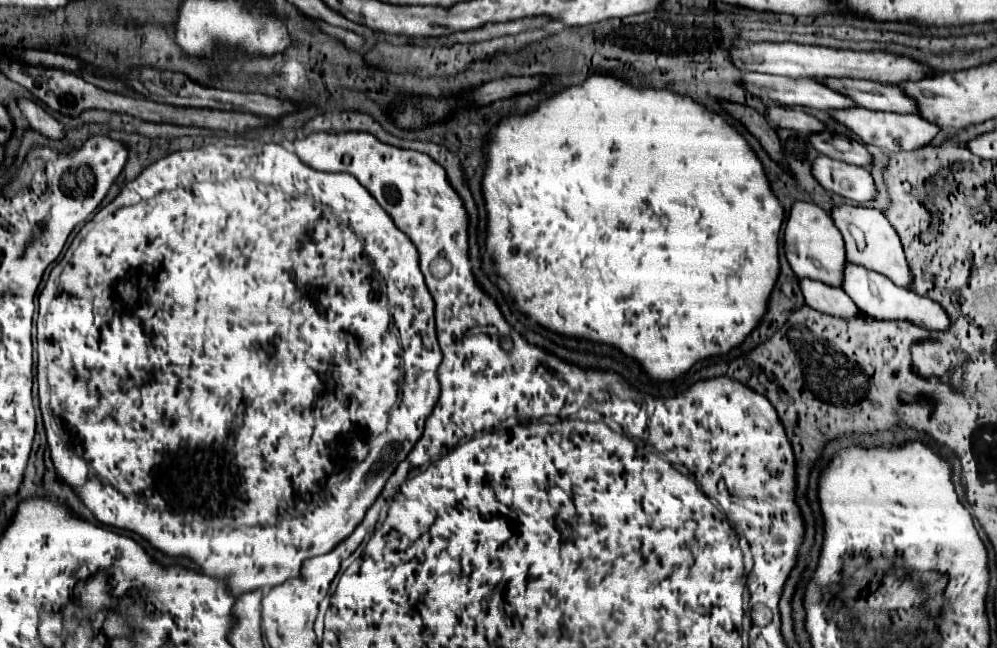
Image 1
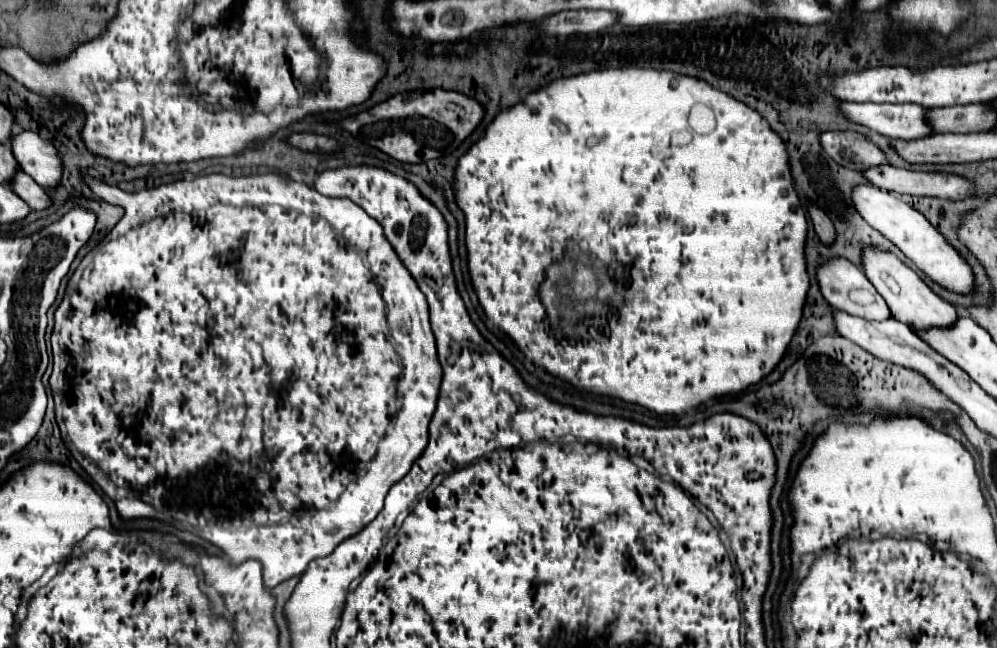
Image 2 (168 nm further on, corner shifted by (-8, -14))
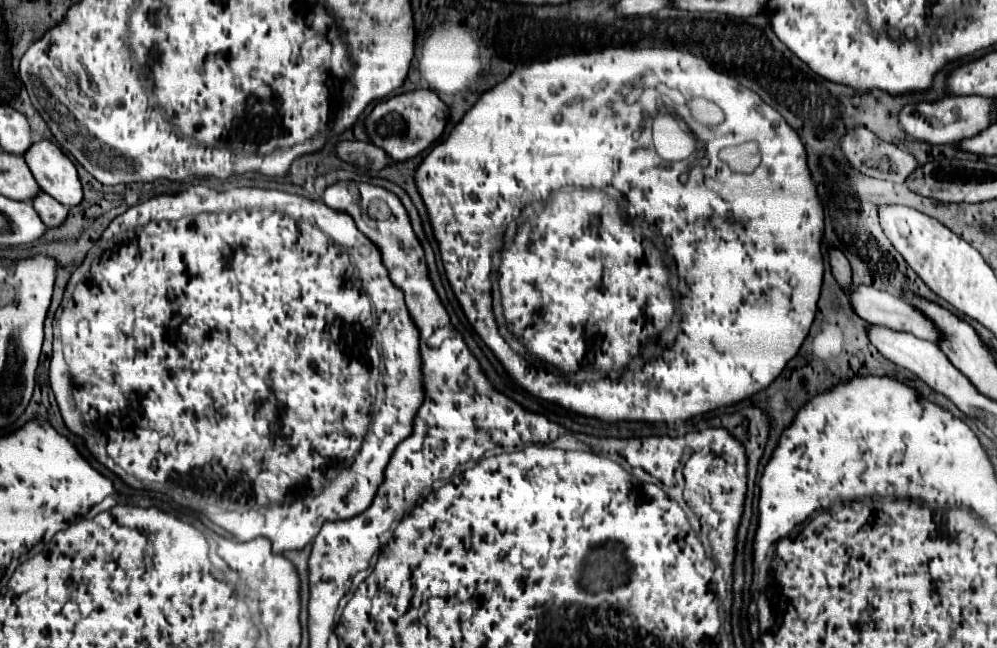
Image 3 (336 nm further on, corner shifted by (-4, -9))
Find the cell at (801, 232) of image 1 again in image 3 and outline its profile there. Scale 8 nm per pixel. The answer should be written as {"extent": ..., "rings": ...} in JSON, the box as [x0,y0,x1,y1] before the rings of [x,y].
{"extent":[850,285,944,343],"rings":[[[860,285],[852,291],[850,295],[850,303],[854,307],[854,311],[866,319],[868,323],[874,323],[874,325],[884,325],[888,329],[894,329],[894,331],[904,331],[904,333],[912,333],[914,337],[918,339],[924,339],[924,341],[930,341],[930,343],[940,343],[944,339],[942,331],[932,323],[932,319],[928,319],[918,307],[910,305],[908,301],[904,301],[902,297],[894,297],[886,291],[878,291],[878,289],[872,289],[872,287],[866,287],[866,285]]]}

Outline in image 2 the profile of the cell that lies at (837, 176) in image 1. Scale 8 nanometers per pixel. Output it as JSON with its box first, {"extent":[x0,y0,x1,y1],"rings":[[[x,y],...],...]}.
{"extent":[852,184,974,294],"rings":[[[860,184],[860,186],[852,188],[852,206],[856,208],[856,212],[872,228],[876,228],[888,240],[892,240],[934,282],[946,286],[948,290],[962,292],[962,294],[966,294],[968,290],[972,290],[974,278],[972,278],[970,266],[958,256],[958,252],[946,242],[946,238],[918,210],[914,210],[910,204],[906,204],[904,200],[892,196],[886,190]]]}

